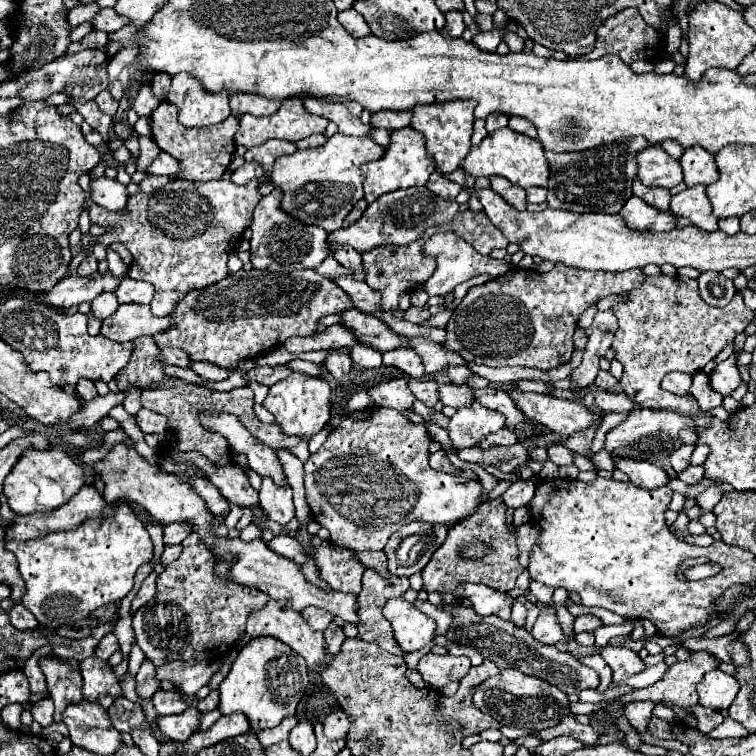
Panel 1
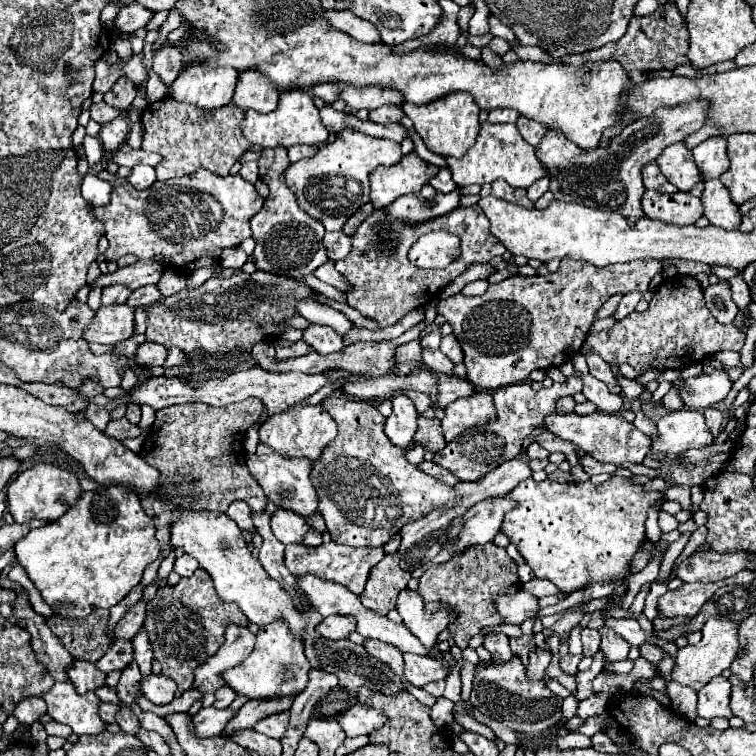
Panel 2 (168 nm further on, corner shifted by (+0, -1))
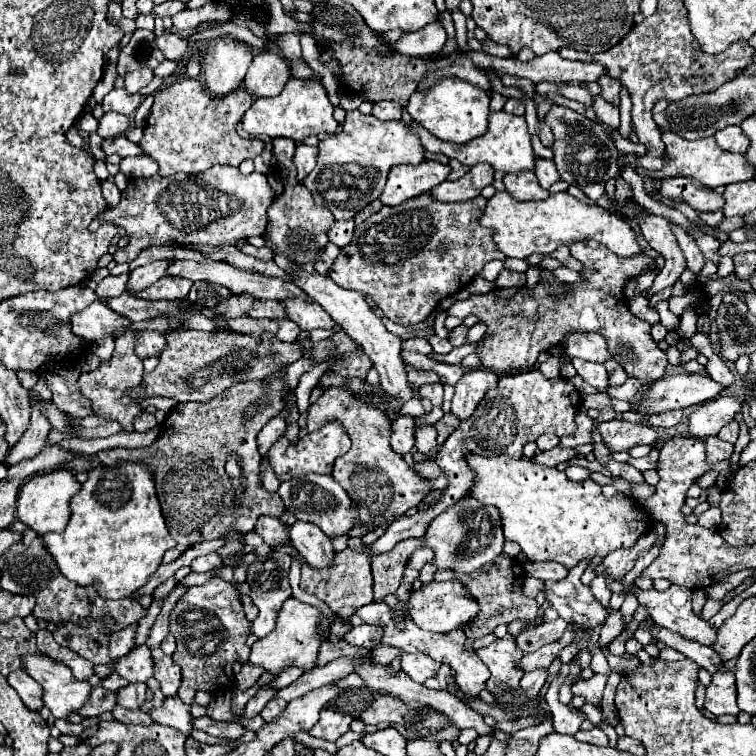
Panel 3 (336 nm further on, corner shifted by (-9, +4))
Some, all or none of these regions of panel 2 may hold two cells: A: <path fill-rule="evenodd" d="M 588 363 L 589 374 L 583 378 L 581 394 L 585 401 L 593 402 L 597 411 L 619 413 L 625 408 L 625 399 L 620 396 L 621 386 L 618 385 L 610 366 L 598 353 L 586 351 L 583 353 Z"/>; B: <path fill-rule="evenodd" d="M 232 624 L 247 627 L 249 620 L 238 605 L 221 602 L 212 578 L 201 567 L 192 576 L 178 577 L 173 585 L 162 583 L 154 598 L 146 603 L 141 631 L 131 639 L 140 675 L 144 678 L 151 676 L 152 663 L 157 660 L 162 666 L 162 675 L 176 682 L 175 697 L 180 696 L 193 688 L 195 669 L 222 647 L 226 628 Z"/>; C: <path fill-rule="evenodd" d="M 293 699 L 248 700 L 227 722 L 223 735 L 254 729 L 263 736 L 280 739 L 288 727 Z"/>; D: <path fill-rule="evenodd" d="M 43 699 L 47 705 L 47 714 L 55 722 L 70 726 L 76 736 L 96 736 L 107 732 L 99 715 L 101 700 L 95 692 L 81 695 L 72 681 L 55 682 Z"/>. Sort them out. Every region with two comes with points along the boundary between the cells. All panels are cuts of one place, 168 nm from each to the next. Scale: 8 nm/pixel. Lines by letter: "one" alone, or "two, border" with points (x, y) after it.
A: two, border (589, 374), (599, 379), (612, 392), (619, 394)
B: two, border (141, 631), (145, 632), (152, 655), (155, 658)
C: two, border (288, 711), (272, 713), (260, 719), (253, 726), (254, 728)
D: one

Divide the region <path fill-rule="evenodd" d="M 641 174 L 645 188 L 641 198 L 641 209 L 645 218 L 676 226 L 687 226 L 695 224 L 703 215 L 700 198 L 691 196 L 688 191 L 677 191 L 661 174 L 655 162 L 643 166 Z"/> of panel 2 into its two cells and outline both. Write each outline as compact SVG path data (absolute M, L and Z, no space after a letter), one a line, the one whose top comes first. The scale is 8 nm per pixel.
M655 162L643 166L641 174L645 190L657 190L661 194L671 194L677 191L677 188L661 174Z
M645 190L641 209L645 218L676 226L695 224L703 215L700 198L691 196L688 191L661 194L657 190Z

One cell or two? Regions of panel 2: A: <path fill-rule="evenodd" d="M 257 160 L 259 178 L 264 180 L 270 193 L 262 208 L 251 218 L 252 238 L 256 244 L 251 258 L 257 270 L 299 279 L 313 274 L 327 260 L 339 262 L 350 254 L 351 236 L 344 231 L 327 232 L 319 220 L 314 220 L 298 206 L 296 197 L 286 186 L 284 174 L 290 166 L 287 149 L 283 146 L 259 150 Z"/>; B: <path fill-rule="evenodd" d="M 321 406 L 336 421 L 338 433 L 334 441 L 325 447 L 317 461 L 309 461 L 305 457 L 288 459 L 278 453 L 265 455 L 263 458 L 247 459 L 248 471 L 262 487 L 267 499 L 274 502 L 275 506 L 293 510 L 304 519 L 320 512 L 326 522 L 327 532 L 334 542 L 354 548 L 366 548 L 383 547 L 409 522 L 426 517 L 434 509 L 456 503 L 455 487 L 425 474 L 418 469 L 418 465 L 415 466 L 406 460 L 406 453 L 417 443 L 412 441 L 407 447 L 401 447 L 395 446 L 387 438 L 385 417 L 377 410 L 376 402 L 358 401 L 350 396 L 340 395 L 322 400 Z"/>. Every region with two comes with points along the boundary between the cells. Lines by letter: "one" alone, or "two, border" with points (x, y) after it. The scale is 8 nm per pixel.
A: two, border (325, 231), (321, 241), (329, 259)
B: two, border (313, 461), (309, 471), (309, 481), (316, 491), (317, 511)

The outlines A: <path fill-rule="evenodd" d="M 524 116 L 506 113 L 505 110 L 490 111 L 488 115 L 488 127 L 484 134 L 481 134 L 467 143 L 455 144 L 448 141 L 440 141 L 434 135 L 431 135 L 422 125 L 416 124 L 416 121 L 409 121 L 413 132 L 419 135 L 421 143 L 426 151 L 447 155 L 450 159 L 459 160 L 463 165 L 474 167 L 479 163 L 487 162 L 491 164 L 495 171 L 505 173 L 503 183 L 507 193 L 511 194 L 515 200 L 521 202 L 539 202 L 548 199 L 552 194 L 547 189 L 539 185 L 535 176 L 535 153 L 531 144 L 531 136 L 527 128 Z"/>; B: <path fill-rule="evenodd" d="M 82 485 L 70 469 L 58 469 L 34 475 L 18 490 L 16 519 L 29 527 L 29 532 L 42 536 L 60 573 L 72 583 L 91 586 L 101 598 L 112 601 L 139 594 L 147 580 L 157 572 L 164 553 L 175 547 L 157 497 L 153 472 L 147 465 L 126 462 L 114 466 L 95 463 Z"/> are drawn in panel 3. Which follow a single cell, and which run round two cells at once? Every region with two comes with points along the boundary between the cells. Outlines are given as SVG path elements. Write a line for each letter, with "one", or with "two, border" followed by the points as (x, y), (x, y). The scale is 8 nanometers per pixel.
A: two, border (533, 171), (523, 169), (505, 174)
B: two, border (81, 485), (70, 499), (70, 516), (63, 530), (50, 531), (41, 535)

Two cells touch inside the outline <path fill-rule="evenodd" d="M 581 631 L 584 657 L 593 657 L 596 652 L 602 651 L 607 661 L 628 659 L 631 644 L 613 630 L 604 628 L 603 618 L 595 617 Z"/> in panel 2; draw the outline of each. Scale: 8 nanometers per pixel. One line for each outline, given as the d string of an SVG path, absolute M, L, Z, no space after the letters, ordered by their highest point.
M594 618L590 620L588 627L595 628L600 631L602 651L607 661L620 661L628 659L628 652L631 644L626 639L619 636L613 630L604 628L603 618Z
M584 626L581 631L581 641L584 647L583 656L593 657L596 652L599 652L601 646L600 631L588 626Z

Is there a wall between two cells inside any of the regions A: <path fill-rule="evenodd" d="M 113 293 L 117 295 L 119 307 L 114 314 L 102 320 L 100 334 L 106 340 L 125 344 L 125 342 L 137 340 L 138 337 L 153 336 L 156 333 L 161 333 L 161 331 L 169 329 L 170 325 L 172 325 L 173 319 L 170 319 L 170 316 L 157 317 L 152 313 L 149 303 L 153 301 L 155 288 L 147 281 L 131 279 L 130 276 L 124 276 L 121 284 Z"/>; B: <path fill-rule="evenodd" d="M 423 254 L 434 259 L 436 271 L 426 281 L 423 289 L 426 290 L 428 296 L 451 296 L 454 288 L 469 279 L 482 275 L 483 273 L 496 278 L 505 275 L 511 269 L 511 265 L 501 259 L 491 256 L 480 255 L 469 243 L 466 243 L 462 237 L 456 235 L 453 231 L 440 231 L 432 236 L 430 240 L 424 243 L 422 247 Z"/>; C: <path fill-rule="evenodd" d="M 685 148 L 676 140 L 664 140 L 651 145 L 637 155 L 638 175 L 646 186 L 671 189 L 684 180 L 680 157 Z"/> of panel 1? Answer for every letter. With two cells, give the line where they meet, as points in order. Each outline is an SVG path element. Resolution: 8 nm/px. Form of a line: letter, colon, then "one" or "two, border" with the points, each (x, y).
A: two, border (119, 304), (125, 302), (148, 304)
B: one
C: two, border (659, 143), (669, 156), (679, 160)

